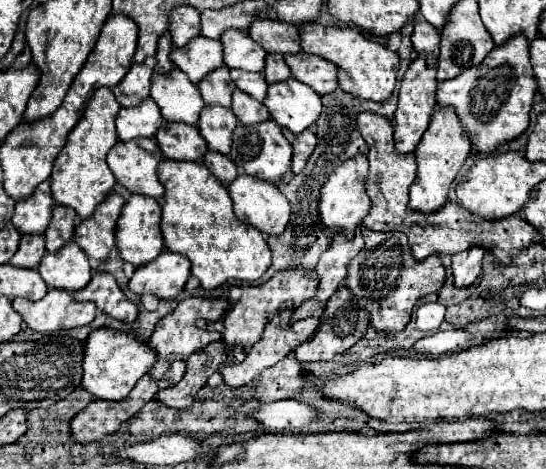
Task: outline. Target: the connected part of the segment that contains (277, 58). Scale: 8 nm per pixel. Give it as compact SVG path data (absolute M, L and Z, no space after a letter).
M271 53L267 55L267 61L265 61L265 81L269 85L275 85L279 81L287 81L291 77L291 71L289 71L289 65L285 63L283 55L279 53Z

